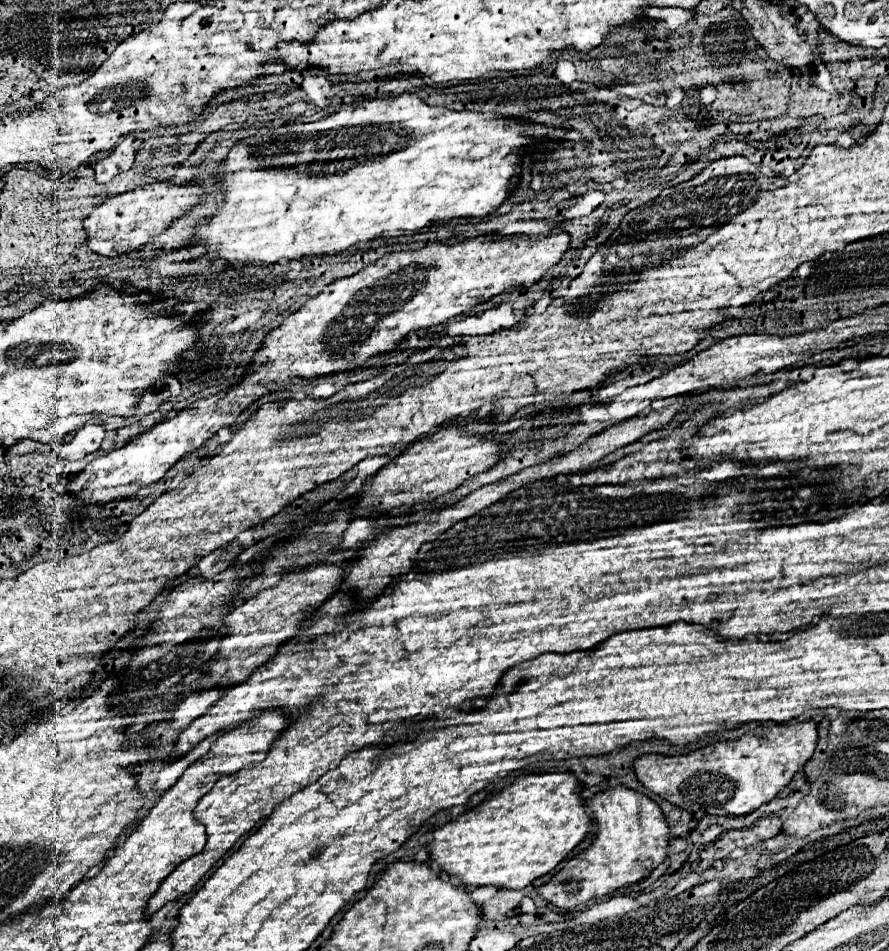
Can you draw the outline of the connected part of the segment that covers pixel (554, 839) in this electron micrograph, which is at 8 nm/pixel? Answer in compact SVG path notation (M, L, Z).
M572 772L528 774L520 776L512 786L494 794L480 806L460 814L444 828L434 830L430 856L448 876L460 878L466 886L498 886L498 888L526 888L536 878L552 872L592 830L592 820L582 804L582 784Z

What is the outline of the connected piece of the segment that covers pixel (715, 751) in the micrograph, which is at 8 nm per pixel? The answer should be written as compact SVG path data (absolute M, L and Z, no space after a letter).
M814 720L776 724L760 736L742 736L738 740L718 742L680 756L646 756L634 762L636 778L644 788L662 796L688 812L704 810L718 816L746 816L768 804L796 772L812 758L818 742Z

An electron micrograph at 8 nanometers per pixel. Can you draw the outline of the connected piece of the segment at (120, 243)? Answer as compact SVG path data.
M154 182L146 184L138 190L118 194L108 198L102 206L94 208L94 212L84 220L84 228L88 232L88 248L96 254L116 258L120 254L128 254L146 244L152 236L162 234L174 220L190 212L196 204L200 204L204 188L200 184L174 184L174 182Z

